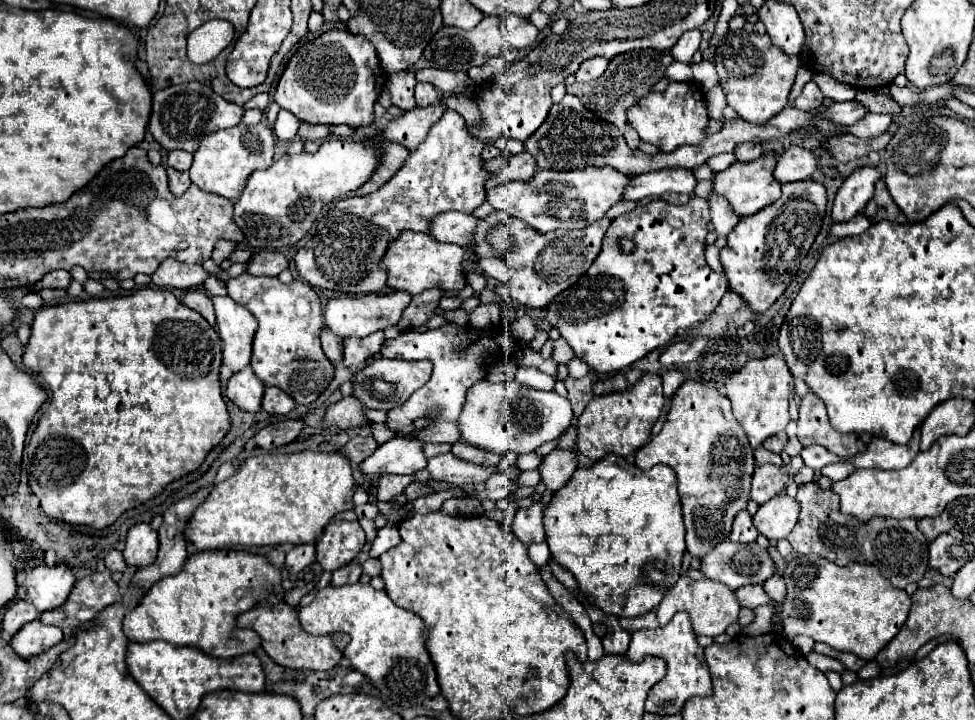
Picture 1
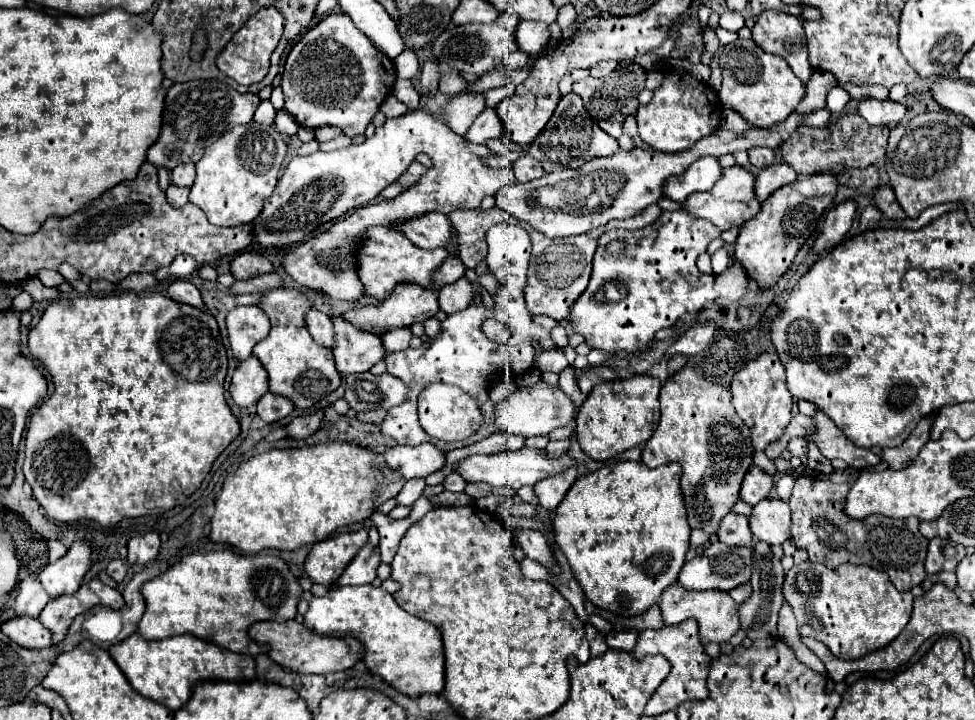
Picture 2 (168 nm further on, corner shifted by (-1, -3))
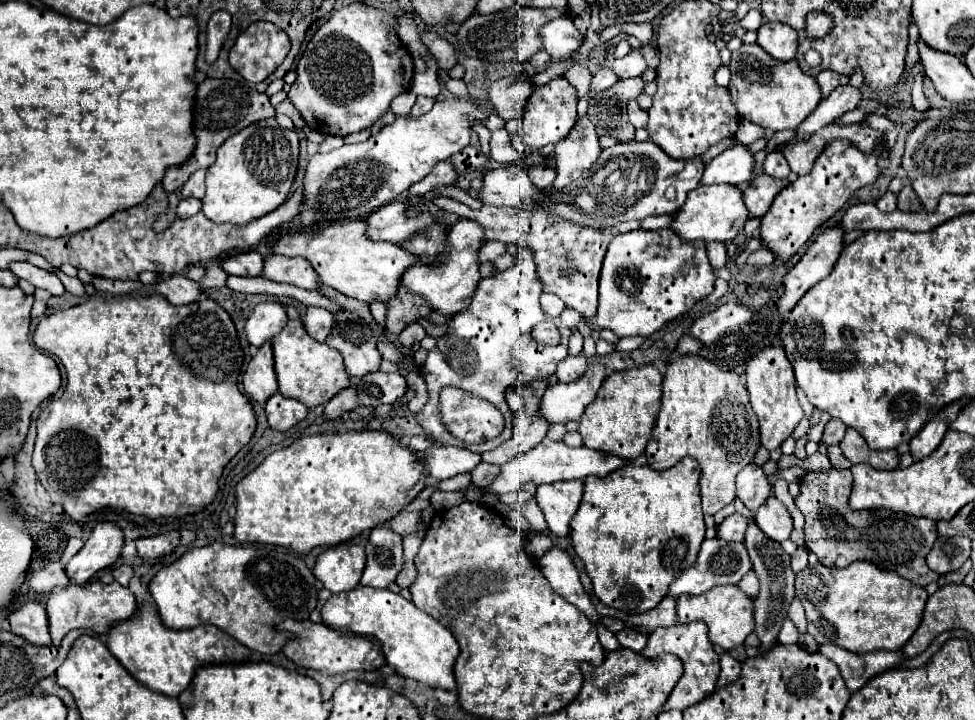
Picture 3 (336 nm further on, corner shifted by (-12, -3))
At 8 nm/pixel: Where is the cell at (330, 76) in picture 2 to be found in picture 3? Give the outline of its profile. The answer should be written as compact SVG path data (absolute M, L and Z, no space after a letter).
M356 1L336 11L330 17L330 21L316 31L316 35L312 37L312 41L308 43L306 51L300 57L296 69L298 79L288 91L288 99L302 113L304 121L312 129L324 135L340 135L340 137L368 129L374 125L374 121L380 115L388 111L390 101L396 95L410 89L414 77L414 61L408 49L400 43L396 35L396 27L398 27L398 19L394 13Z

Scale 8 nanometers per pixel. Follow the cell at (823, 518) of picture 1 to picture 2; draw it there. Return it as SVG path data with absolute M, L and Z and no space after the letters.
M799 477L791 495L791 537L799 549L809 553L809 561L823 563L831 569L841 563L869 565L873 569L885 571L899 591L909 591L927 577L925 555L929 541L919 533L919 521L909 519L889 519L885 515L869 515L867 519L849 519L843 513L845 495L849 491L847 483L835 485L831 481L821 481L817 477Z

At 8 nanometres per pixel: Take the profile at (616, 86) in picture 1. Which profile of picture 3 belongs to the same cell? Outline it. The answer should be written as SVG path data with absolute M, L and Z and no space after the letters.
M620 79L610 89L596 93L590 99L588 115L596 125L598 135L610 135L616 141L632 141L634 139L634 125L628 121L626 101L630 97L638 97L644 89L644 79Z

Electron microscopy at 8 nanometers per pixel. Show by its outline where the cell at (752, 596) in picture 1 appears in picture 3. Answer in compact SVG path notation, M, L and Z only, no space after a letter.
M748 571L748 575L744 575L744 579L740 579L738 587L740 587L746 595L756 597L756 595L758 595L758 577L756 577L756 573L754 573L754 571Z

